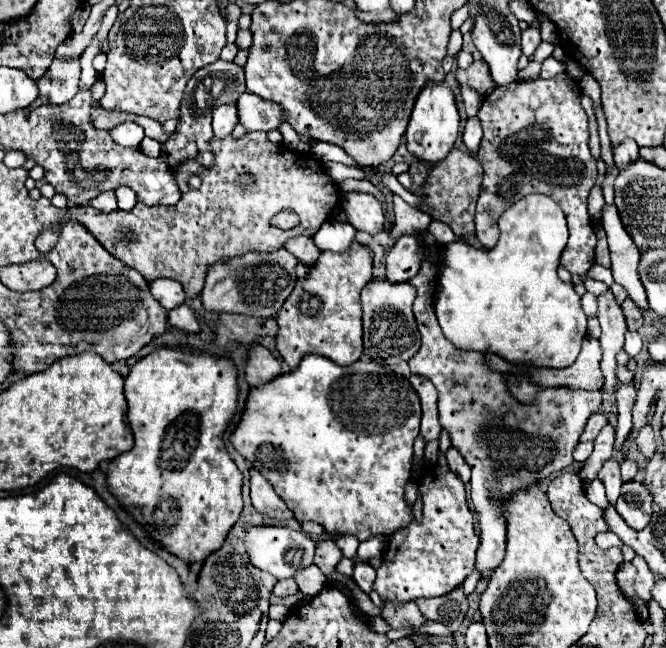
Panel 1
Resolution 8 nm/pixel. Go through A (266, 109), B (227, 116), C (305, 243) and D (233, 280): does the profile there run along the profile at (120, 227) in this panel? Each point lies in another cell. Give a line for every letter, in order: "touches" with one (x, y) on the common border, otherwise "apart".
A: touches (257, 130)
B: touches (223, 136)
C: touches (296, 237)
D: touches (233, 256)

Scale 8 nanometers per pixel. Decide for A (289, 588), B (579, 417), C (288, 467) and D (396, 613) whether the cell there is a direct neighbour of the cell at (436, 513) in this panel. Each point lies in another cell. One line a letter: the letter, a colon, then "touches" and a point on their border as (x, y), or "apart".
A: apart
B: touches (476, 551)
C: touches (400, 529)
D: touches (398, 602)

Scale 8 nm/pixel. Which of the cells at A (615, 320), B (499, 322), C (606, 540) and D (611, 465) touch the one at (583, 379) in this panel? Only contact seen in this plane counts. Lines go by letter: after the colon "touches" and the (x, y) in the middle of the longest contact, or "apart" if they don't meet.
A: touches (600, 364)
B: touches (562, 367)
C: apart
D: apart

